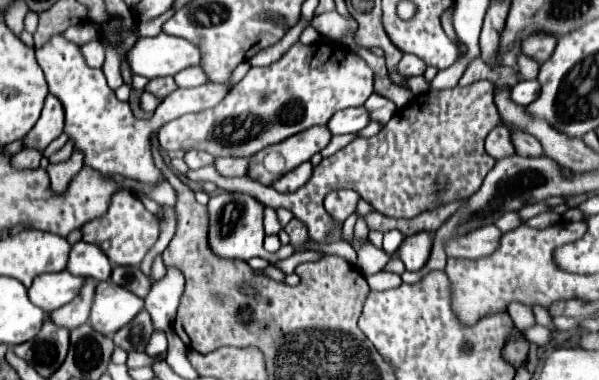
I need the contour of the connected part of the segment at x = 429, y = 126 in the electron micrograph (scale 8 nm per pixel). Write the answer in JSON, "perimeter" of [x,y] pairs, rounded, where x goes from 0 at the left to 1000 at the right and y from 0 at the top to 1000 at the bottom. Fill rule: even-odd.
{"perimeter":[[[798,211],[778,232],[758,226],[705,247],[705,268],[684,268],[628,358],[594,363],[558,411],[538,416],[514,484],[487,511],[467,511],[414,463],[371,468],[357,437],[314,453],[311,468],[321,479],[351,474],[371,500],[417,511],[441,542],[477,547],[511,589],[524,637],[551,642],[568,632],[571,595],[558,589],[538,542],[548,505],[588,495],[631,558],[659,574],[691,574],[728,542],[781,521],[801,495],[808,463],[828,432],[811,405],[808,368],[831,326],[835,300],[825,274],[825,226],[818,211]]]}

